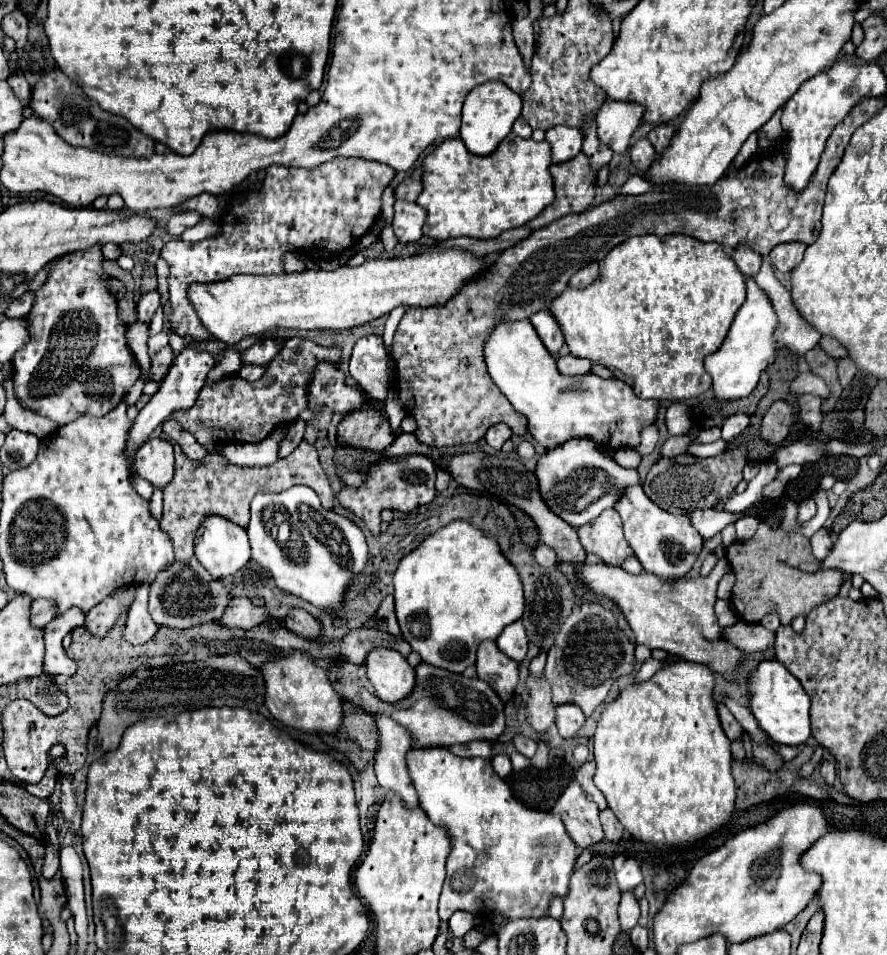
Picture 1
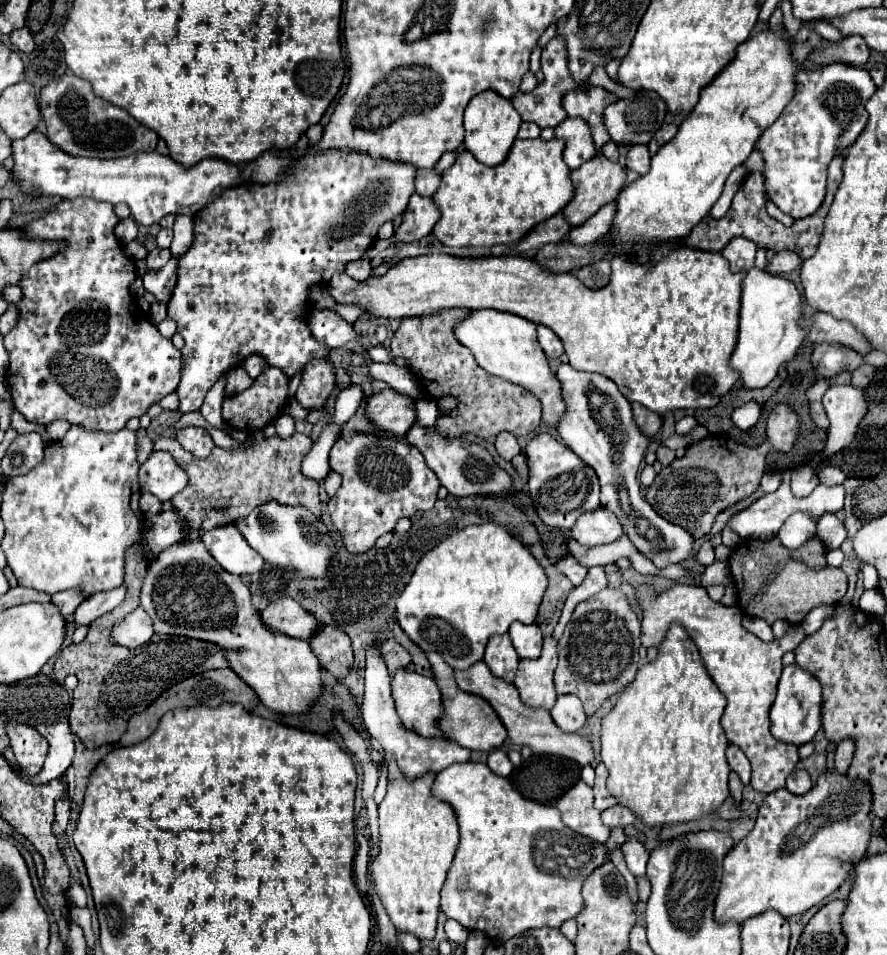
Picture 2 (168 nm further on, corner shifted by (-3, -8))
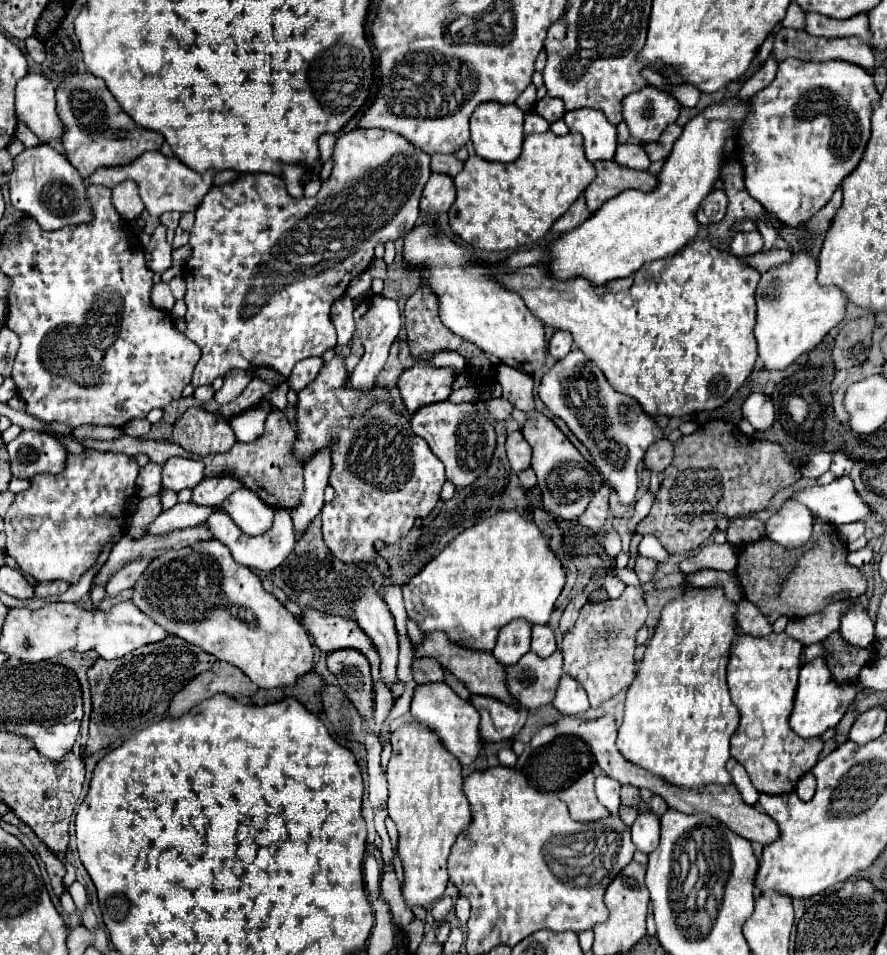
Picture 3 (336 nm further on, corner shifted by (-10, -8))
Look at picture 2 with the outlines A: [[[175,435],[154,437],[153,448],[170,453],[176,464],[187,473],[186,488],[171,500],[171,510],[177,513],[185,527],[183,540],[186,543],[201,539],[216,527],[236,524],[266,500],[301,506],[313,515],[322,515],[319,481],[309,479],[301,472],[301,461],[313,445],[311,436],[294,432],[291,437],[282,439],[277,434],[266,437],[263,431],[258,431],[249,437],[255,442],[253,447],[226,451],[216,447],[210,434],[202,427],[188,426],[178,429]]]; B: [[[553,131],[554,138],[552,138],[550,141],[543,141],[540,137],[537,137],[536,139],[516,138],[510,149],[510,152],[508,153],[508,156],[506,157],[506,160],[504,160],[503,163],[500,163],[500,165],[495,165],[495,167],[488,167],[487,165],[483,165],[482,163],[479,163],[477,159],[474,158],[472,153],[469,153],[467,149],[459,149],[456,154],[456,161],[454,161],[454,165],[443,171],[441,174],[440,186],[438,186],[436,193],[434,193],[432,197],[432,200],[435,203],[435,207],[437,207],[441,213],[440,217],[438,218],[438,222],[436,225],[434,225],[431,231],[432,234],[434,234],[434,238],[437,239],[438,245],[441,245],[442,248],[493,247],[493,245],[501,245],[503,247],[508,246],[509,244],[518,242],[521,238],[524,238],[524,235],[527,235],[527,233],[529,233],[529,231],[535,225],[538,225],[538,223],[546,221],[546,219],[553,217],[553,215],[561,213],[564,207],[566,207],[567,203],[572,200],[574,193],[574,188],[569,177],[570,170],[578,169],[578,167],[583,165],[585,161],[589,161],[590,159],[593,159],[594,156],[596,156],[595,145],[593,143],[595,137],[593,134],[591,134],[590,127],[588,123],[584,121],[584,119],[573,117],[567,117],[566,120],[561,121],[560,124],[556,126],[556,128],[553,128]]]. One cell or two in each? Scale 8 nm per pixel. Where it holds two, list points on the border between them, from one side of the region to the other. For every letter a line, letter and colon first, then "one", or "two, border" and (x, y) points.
A: two, border (175, 437), (185, 450), (198, 458), (206, 456), (215, 446)
B: two, border (554, 138), (559, 138), (564, 143), (562, 158), (571, 169)

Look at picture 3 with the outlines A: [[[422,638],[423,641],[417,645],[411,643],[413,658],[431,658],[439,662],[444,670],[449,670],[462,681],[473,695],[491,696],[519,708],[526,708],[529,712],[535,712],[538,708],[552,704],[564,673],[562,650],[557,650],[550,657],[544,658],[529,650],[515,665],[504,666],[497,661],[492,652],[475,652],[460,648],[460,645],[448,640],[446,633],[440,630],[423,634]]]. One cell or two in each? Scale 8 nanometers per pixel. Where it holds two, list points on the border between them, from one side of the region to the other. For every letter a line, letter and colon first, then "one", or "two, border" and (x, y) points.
A: two, border (504, 666), (506, 688), (522, 707)

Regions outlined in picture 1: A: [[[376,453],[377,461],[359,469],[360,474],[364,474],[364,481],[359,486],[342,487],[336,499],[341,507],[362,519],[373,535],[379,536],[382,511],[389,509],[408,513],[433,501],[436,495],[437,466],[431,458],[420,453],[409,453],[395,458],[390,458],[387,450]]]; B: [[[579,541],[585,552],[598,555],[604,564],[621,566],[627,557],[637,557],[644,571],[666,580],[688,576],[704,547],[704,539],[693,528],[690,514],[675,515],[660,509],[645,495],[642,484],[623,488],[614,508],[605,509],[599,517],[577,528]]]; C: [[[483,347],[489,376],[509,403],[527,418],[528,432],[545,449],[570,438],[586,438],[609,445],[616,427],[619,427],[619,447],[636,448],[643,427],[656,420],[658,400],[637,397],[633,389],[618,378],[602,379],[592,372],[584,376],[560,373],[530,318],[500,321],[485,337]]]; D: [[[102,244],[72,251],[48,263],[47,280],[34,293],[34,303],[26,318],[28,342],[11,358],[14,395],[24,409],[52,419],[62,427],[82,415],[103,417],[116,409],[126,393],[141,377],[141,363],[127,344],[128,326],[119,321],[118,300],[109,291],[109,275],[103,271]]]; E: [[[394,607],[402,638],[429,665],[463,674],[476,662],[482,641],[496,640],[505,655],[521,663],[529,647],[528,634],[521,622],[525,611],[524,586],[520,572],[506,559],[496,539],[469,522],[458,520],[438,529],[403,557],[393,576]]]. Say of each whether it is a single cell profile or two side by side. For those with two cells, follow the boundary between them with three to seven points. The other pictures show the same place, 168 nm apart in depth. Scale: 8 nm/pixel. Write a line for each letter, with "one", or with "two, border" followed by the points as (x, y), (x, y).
A: one
B: two, border (614, 507), (614, 510), (621, 519), (624, 539), (634, 555)
C: one
D: one
E: two, border (520, 620), (510, 622), (496, 639)

